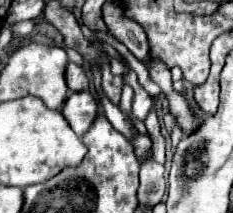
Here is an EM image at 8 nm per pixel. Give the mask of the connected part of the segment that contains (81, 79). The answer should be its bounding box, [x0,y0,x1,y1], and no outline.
[65,62,89,92]

